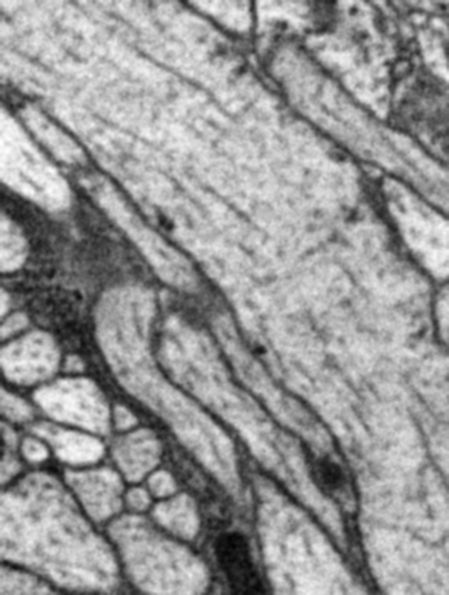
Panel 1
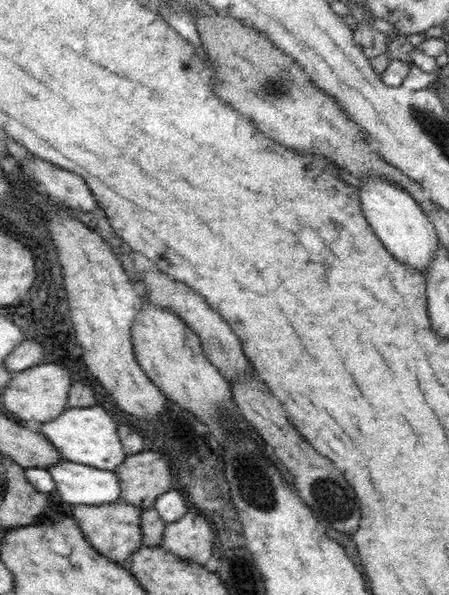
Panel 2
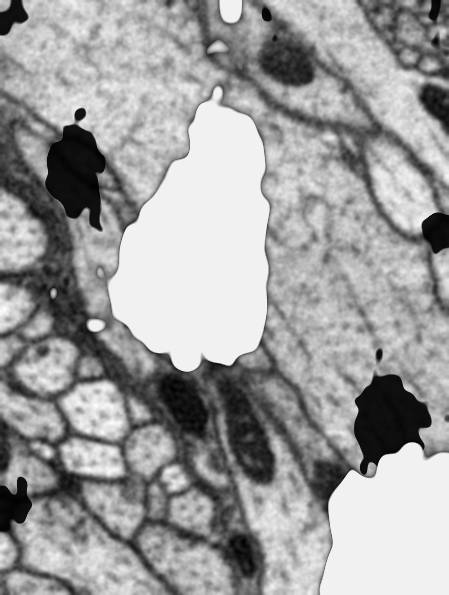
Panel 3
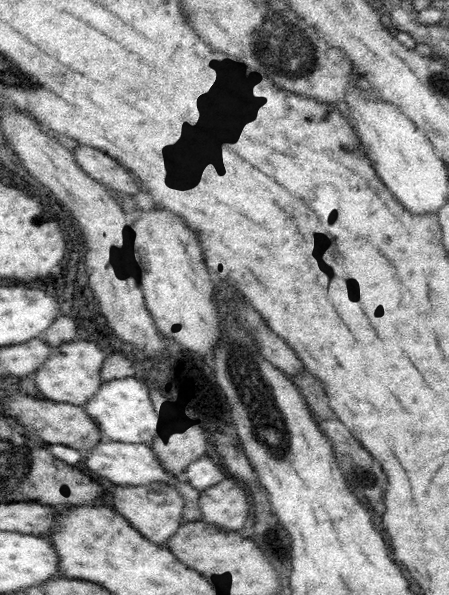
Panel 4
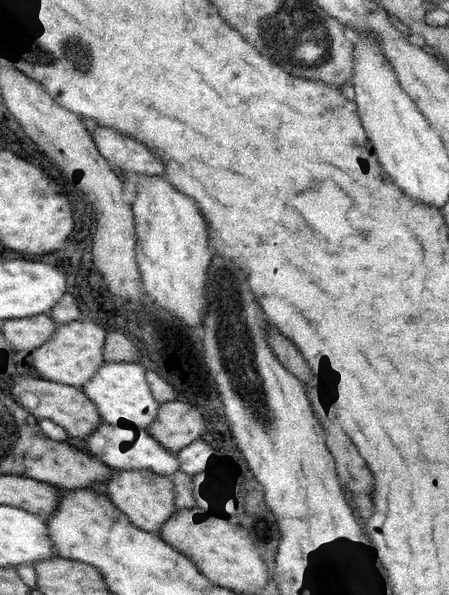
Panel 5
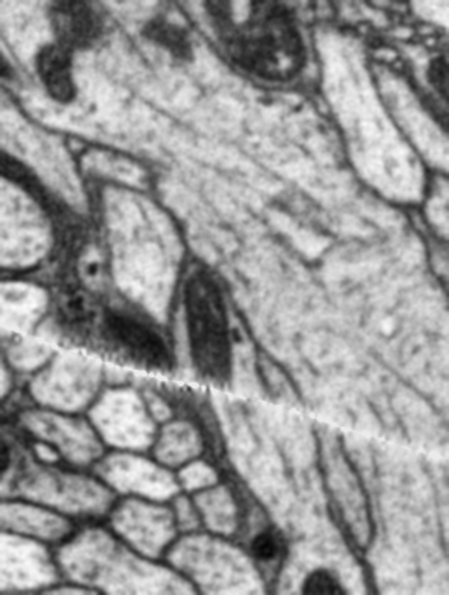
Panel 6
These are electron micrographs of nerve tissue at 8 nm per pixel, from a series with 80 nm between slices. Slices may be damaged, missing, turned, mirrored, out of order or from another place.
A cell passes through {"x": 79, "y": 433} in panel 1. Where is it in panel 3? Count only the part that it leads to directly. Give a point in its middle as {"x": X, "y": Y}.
{"x": 81, "y": 457}

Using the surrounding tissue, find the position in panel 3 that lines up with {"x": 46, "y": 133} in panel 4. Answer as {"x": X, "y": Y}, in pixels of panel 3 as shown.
{"x": 40, "y": 129}

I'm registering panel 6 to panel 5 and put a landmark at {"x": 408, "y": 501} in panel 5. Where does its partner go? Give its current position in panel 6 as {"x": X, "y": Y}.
{"x": 403, "y": 520}

